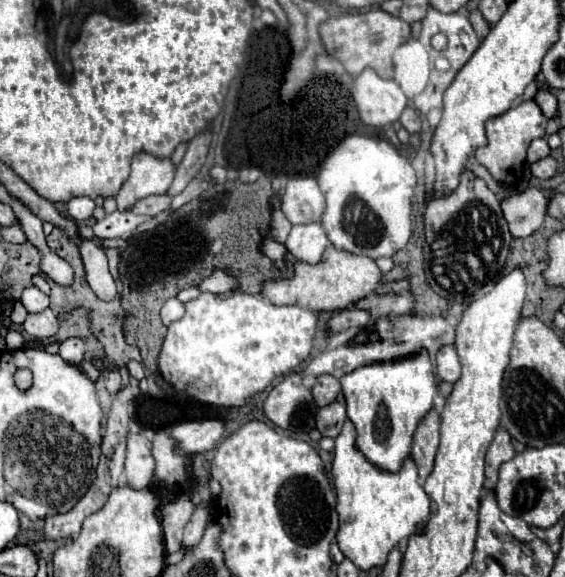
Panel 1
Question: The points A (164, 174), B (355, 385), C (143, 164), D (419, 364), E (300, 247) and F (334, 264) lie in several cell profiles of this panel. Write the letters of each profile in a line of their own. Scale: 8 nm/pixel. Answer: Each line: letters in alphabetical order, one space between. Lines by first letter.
A C
B D
E
F

